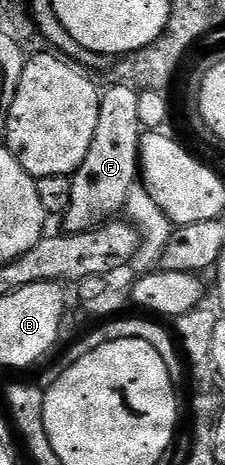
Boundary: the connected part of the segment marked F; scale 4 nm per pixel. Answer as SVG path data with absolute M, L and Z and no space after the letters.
M109 84L100 95L98 127L90 139L90 151L76 172L71 174L70 207L62 218L63 232L87 233L113 220L123 210L140 176L140 138L142 126L138 119L138 92L130 87Z

